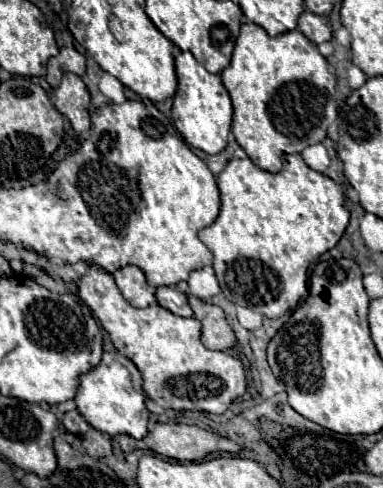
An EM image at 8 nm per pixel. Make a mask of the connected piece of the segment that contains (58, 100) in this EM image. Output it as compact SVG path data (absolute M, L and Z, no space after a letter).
M63 75L61 85L55 89L55 109L71 121L71 127L77 135L89 131L89 91L81 77L77 75Z

